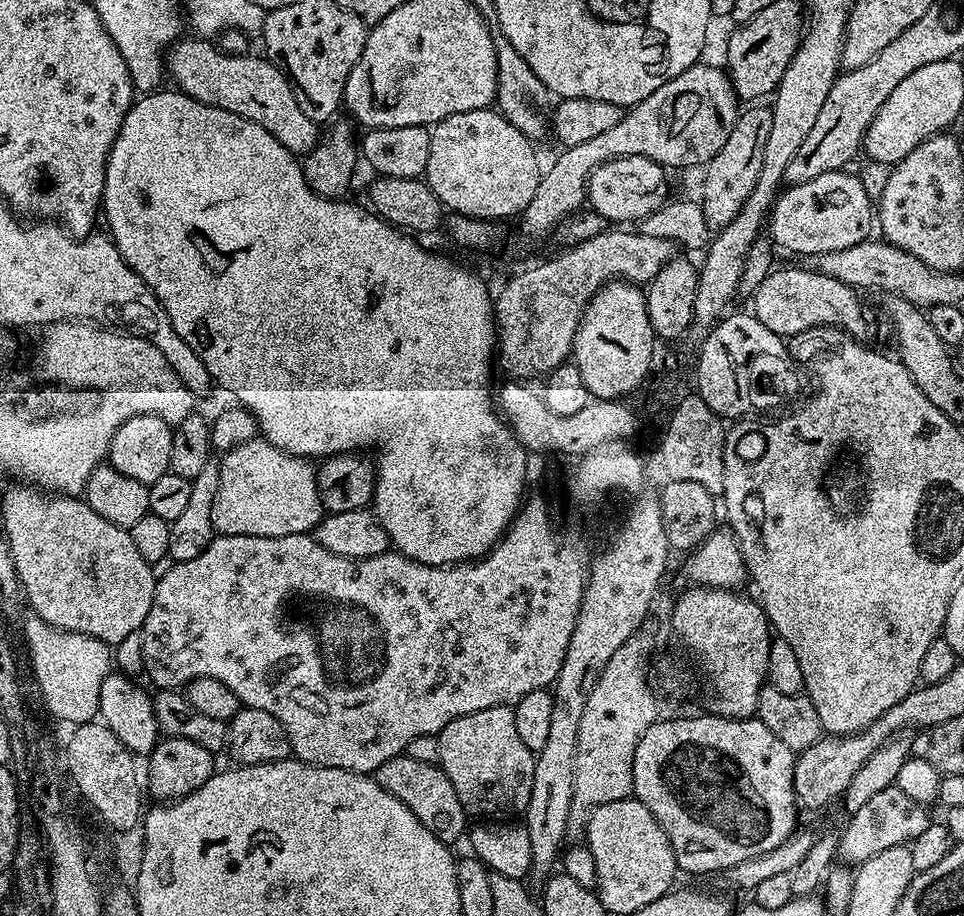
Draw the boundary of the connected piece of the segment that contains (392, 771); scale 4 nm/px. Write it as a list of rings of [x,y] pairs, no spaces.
[[[401,754],[390,758],[390,762],[382,762],[374,778],[386,794],[394,794],[394,798],[398,798],[398,802],[402,802],[402,806],[406,806],[406,810],[410,810],[410,814],[414,814],[414,818],[418,818],[418,822],[422,822],[422,826],[426,826],[426,830],[430,830],[430,834],[434,834],[434,838],[443,844],[455,845],[455,840],[465,835],[469,827],[469,813],[464,811],[458,793],[439,764],[417,762],[415,758]]]

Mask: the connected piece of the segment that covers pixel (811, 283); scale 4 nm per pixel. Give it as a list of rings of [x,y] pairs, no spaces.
[[[807,266],[779,268],[769,272],[750,300],[751,311],[766,330],[774,330],[781,338],[791,338],[811,328],[840,328],[861,342],[868,340],[872,316],[860,301],[861,293],[857,289],[838,282],[833,276],[813,272]]]

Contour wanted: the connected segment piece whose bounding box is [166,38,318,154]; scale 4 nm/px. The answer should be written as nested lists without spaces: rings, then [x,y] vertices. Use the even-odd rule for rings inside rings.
[[[208,38],[191,39],[177,40],[166,53],[167,75],[179,91],[262,126],[262,130],[274,134],[274,138],[294,154],[307,154],[316,147],[318,125],[302,114],[298,98],[294,98],[292,81],[271,60],[225,52]]]

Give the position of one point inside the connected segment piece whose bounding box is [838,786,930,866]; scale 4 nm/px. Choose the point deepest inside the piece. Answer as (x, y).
(891, 818)

